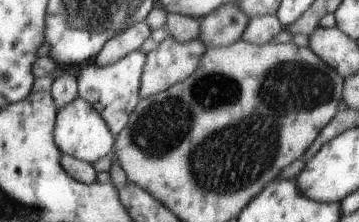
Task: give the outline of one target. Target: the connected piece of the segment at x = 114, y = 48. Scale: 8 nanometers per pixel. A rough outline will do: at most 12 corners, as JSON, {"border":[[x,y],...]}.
{"border":[[145,21],[110,39],[94,63],[105,67],[140,50],[151,30]]}

